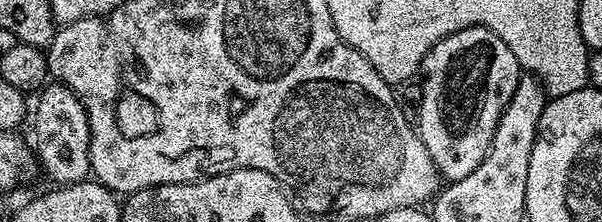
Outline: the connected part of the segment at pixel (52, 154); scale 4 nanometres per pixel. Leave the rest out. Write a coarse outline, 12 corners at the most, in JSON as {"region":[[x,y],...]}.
{"region":[[62,83],[33,105],[33,152],[56,186],[91,172],[91,128]]}

